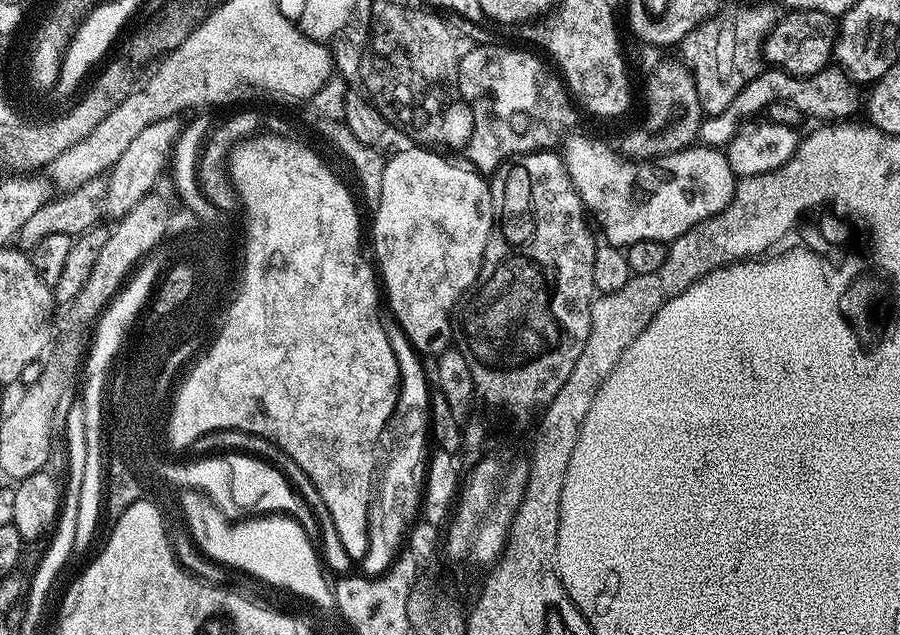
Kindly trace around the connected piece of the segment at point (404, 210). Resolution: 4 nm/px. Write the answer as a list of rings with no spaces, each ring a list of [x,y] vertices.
[[[409,146],[405,152],[400,152],[397,156],[387,157],[384,173],[382,174],[382,198],[374,210],[376,216],[372,220],[372,244],[376,247],[376,260],[378,265],[378,276],[382,281],[383,291],[386,293],[386,304],[392,307],[391,315],[405,331],[406,338],[409,339],[413,347],[420,354],[429,358],[435,358],[441,352],[453,347],[454,344],[454,309],[459,305],[463,295],[476,282],[476,276],[480,272],[480,263],[484,261],[484,251],[488,235],[492,229],[492,190],[489,181],[481,176],[479,172],[463,163],[451,164],[448,160],[443,160],[439,156],[439,151],[429,150],[424,146]]]

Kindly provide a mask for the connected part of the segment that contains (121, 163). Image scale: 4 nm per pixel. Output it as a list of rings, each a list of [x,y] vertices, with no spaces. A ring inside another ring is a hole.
[[[171,116],[162,122],[154,122],[150,126],[146,126],[146,130],[142,130],[142,134],[138,134],[138,138],[134,138],[134,142],[130,142],[130,146],[126,146],[122,158],[118,158],[118,162],[111,166],[110,175],[107,177],[106,204],[110,212],[112,208],[113,217],[119,218],[127,214],[143,196],[149,195],[155,189],[152,187],[155,186],[156,179],[163,172],[165,175],[176,141],[182,135],[182,123],[180,124],[180,122],[182,122],[180,116]]]

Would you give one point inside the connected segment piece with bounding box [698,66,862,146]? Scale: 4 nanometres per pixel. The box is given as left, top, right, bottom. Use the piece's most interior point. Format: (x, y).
(831, 95)

